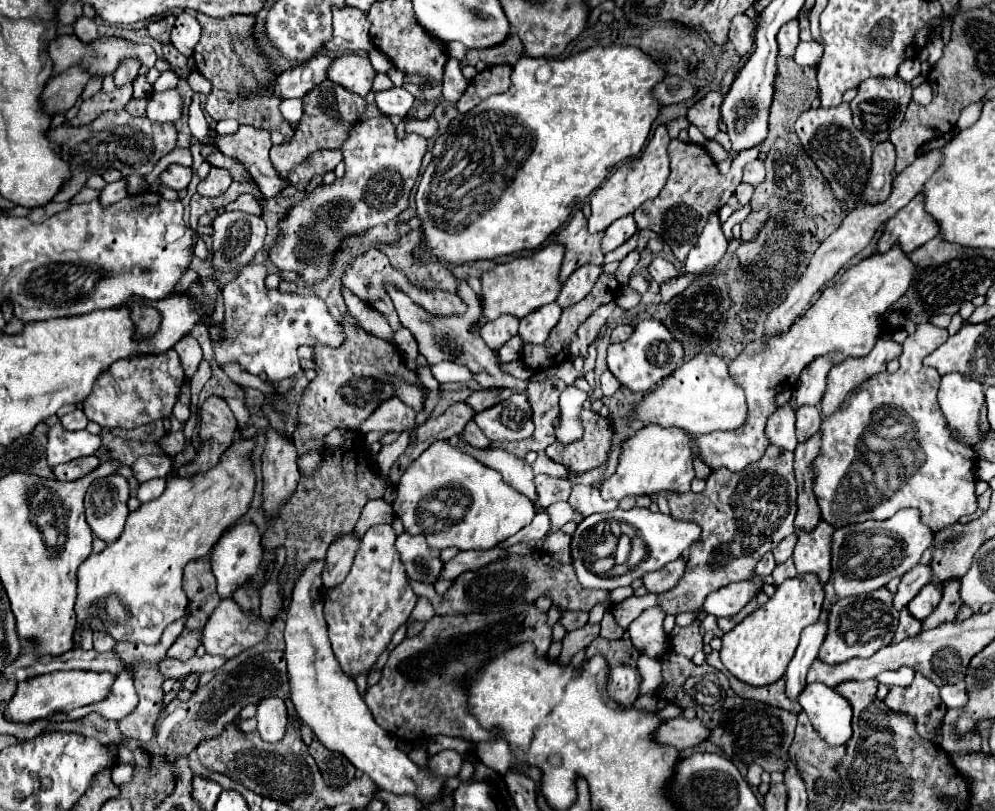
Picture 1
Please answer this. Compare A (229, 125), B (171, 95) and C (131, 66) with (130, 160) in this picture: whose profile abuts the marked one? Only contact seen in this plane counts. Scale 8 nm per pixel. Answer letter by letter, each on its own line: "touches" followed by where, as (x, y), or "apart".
A: apart
B: touches (157, 121)
C: apart

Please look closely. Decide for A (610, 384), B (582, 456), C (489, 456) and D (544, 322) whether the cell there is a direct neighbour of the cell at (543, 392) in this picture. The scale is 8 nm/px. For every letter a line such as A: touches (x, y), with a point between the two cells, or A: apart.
A: apart
B: touches (548, 445)
C: touches (508, 450)
D: apart

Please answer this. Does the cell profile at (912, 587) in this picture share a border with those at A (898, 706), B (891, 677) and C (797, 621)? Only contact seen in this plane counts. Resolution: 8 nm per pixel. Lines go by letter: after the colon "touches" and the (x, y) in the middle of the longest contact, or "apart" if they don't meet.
A: apart
B: apart
C: apart

